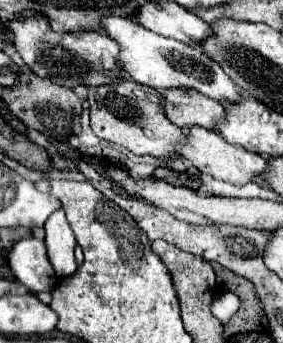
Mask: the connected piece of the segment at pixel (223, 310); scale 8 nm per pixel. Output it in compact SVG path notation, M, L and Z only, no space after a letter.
M225 292L217 296L211 304L211 312L215 318L219 318L221 324L227 324L229 318L237 312L237 308L239 308L239 298L233 292Z

